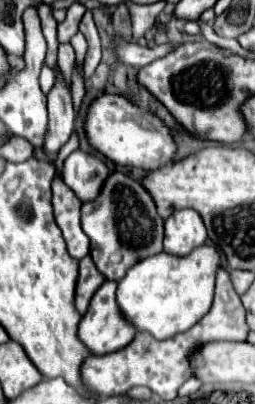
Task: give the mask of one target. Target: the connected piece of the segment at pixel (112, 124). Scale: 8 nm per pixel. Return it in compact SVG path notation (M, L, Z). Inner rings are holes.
M112 94L98 96L88 108L84 130L90 146L100 154L104 154L114 164L154 170L174 160L176 142L172 140L166 124L152 112L134 106L124 96Z

